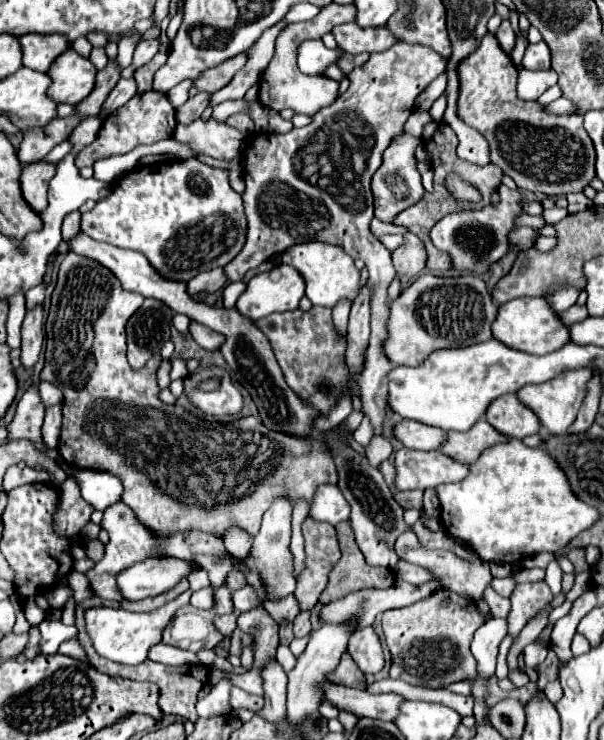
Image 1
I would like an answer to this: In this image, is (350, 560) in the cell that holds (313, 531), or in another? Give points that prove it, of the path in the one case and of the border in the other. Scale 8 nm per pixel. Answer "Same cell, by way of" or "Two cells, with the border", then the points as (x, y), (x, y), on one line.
Two cells, with the border (318, 602), (321, 594), (327, 587), (331, 570), (341, 559), (336, 526)

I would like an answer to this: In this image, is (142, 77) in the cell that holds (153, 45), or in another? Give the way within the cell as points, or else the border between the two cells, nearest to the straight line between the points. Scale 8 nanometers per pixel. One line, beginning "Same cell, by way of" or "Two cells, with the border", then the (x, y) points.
Two cells, with the border (135, 69), (142, 68), (143, 66), (145, 66), (147, 62), (150, 62), (159, 53)

